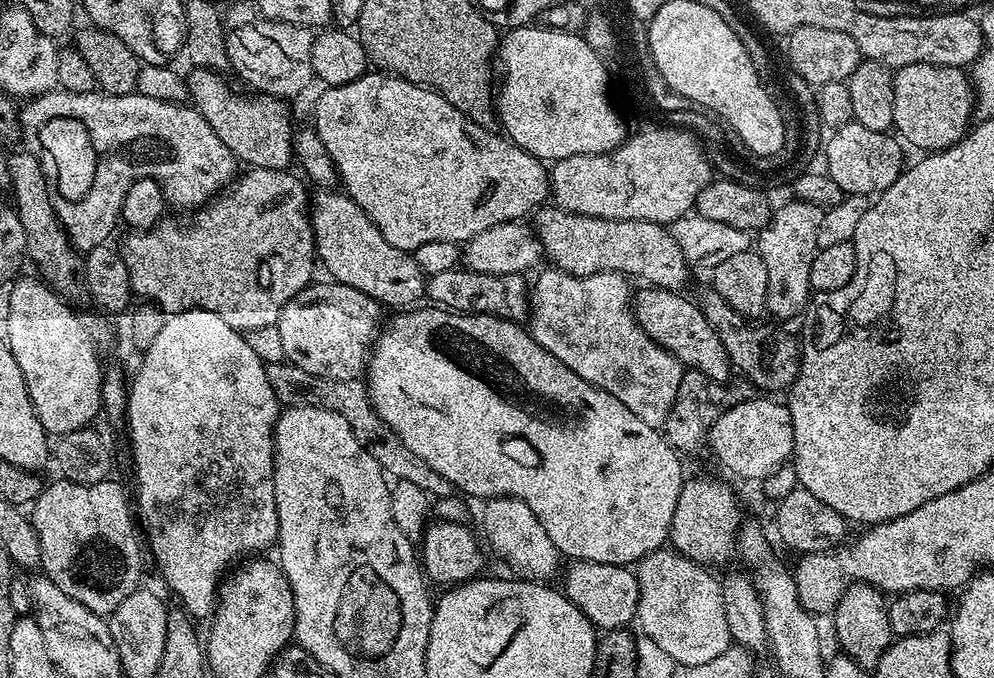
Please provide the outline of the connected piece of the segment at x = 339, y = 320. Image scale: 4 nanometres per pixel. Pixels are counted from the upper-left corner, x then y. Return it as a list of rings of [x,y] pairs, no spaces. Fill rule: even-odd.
[[[333,280],[313,281],[299,291],[294,298],[284,304],[277,320],[277,328],[283,342],[285,359],[308,374],[331,380],[357,379],[367,367],[371,348],[382,327],[384,317],[383,305],[370,298],[360,290]]]

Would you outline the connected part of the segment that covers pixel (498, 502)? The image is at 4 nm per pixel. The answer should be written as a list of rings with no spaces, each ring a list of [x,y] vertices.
[[[494,496],[483,501],[480,524],[484,527],[483,539],[492,543],[492,548],[513,568],[517,577],[537,582],[551,581],[551,576],[561,571],[562,557],[550,542],[550,534],[542,530],[542,522],[534,518],[534,510],[513,496]]]

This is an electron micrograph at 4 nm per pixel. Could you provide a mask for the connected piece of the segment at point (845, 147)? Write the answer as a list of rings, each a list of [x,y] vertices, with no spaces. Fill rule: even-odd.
[[[853,122],[835,129],[829,136],[832,137],[829,138],[828,145],[824,144],[822,148],[823,167],[847,195],[875,197],[894,186],[906,167],[904,152],[900,149],[901,141],[888,132],[866,130],[866,126]]]

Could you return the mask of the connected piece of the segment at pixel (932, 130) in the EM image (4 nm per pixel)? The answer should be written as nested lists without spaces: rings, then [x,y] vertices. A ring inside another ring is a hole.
[[[945,64],[902,66],[893,71],[892,81],[894,82],[894,122],[892,128],[905,141],[908,139],[914,147],[925,148],[923,151],[928,154],[941,152],[943,148],[957,144],[970,130],[970,125],[974,120],[976,93],[973,81],[965,69],[951,68]]]

